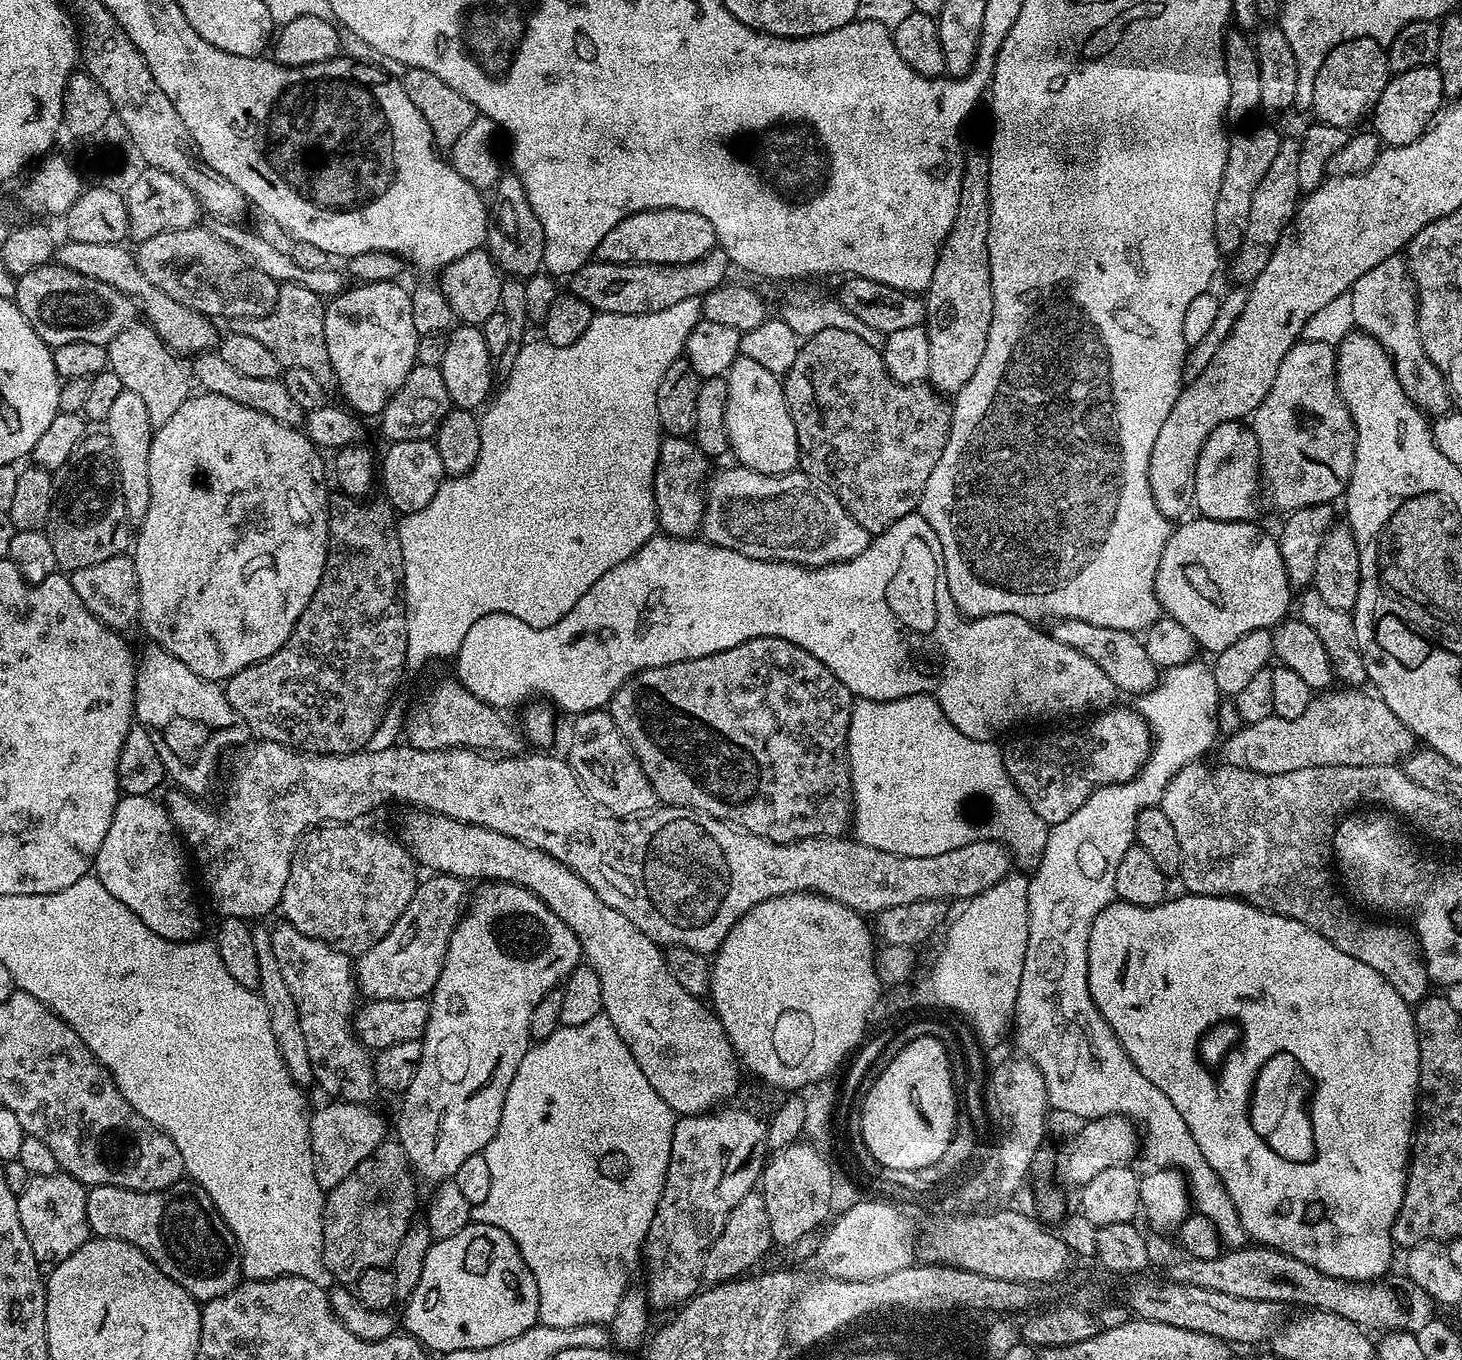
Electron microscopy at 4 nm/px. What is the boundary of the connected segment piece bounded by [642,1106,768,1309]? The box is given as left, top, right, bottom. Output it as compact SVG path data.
M726 1106L717 1107L704 1115L681 1115L674 1126L666 1182L660 1195L658 1210L654 1214L654 1222L650 1222L650 1230L642 1249L643 1263L648 1263L646 1287L653 1309L675 1309L696 1295L704 1280L704 1263L710 1246L718 1242L726 1226L726 1218L730 1218L734 1206L738 1206L738 1202L742 1202L742 1198L746 1198L746 1194L757 1187L763 1173L766 1163L764 1139L768 1133L767 1123L763 1119L760 1121L748 1108L724 1107Z

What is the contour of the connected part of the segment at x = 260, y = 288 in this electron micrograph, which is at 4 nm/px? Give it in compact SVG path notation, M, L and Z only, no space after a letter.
M206 226L154 234L154 238L139 241L135 247L136 265L147 280L174 302L203 316L225 316L239 322L260 319L275 306L279 292L276 280L252 267L241 249L222 242Z

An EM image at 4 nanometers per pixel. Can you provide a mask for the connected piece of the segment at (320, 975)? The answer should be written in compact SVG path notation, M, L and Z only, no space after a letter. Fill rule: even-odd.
M280 922L271 929L274 955L278 958L283 981L298 1006L298 1022L302 1022L302 1035L306 1037L306 1050L310 1053L312 1079L333 1101L345 1100L351 1104L368 1104L378 1093L374 1056L356 1038L352 1031L352 1017L358 1007L358 985L354 975L354 964L349 953L339 952L318 938L302 934L293 924Z

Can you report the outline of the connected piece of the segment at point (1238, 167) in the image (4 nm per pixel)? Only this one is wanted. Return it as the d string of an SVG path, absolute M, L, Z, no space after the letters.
M1256 128L1253 132L1240 132L1228 141L1226 154L1226 170L1222 170L1222 186L1218 186L1218 202L1214 202L1214 238L1221 253L1235 254L1239 252L1246 222L1250 218L1250 202L1254 198L1254 190L1258 190L1258 182L1270 170L1270 162L1278 155L1282 136L1272 128Z

